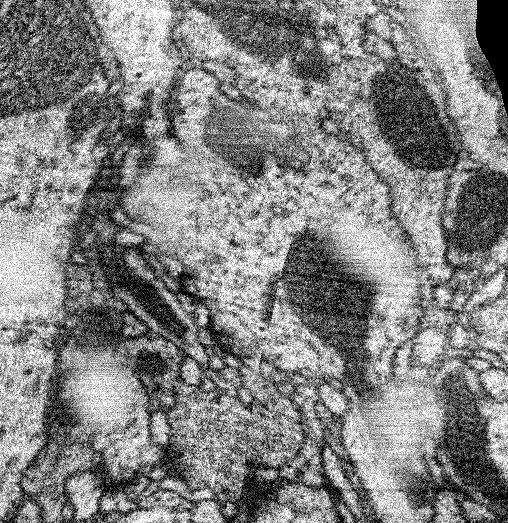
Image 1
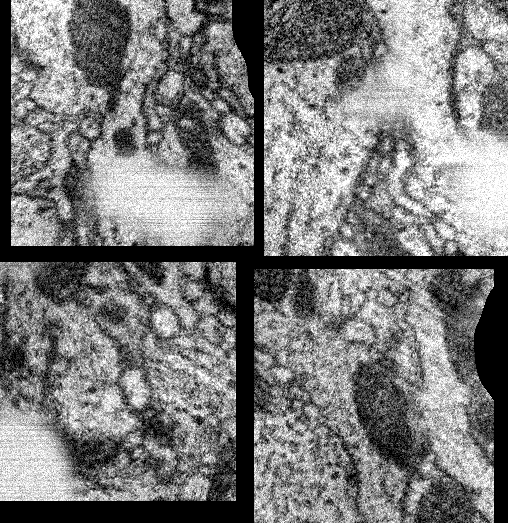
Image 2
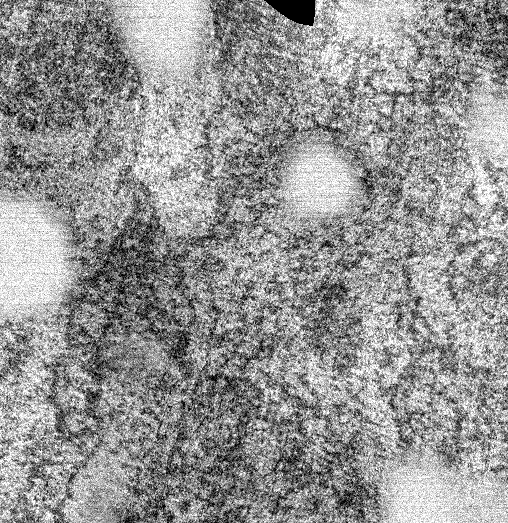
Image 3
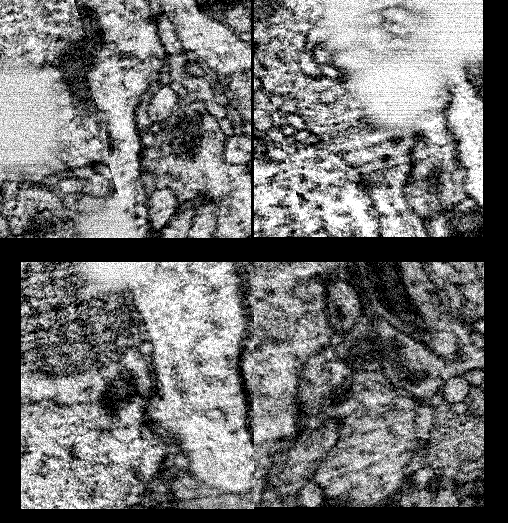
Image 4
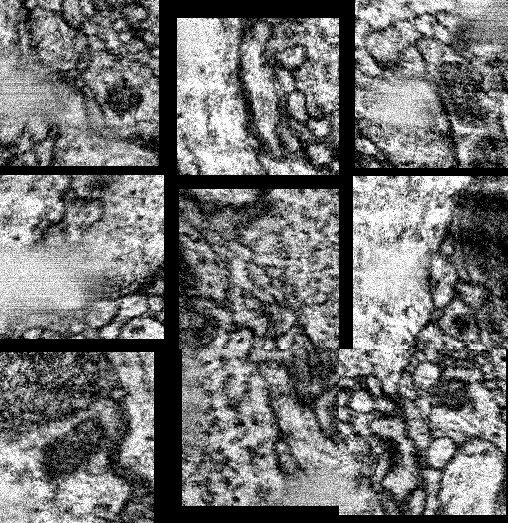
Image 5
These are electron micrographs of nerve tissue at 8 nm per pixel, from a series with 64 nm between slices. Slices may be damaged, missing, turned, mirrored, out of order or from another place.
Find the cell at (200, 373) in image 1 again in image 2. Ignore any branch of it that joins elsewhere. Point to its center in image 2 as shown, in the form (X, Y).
(165, 323)

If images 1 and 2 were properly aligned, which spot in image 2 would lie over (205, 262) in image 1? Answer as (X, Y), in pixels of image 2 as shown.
(478, 243)

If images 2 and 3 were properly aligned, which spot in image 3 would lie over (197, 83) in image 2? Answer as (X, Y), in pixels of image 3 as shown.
(451, 396)

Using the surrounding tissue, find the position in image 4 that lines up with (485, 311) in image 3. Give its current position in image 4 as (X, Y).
(227, 20)

